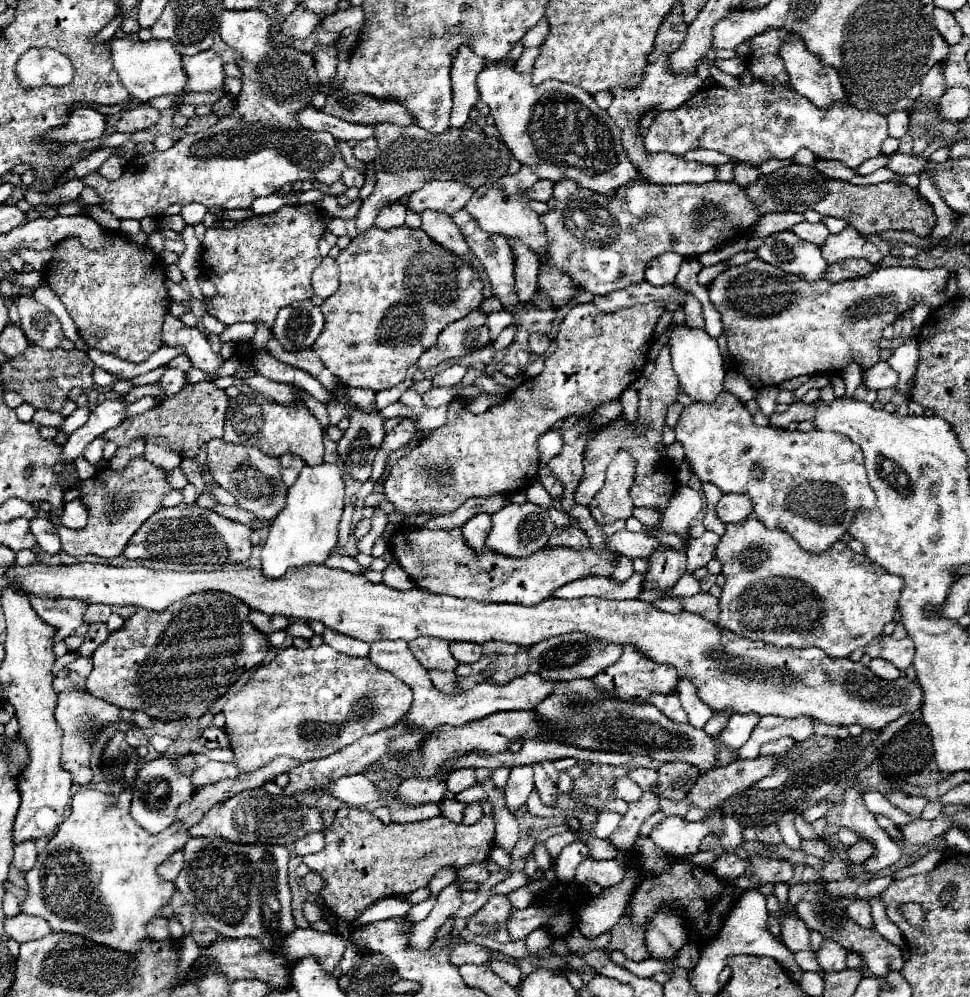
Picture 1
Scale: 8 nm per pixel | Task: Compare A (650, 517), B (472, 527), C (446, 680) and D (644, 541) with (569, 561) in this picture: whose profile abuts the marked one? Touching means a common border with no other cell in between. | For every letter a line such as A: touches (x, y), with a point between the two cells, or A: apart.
A: apart
B: touches (469, 543)
C: apart
D: touches (612, 547)

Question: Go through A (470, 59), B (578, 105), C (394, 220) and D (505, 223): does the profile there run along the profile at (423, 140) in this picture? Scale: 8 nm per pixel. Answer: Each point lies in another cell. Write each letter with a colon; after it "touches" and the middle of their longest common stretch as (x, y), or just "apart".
A: touches (457, 127)
B: touches (506, 146)
C: touches (382, 208)
D: touches (493, 181)

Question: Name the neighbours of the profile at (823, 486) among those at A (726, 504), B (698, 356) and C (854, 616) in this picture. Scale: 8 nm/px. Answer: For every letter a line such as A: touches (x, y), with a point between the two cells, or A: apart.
A: touches (744, 495)
B: touches (709, 401)
C: touches (796, 540)

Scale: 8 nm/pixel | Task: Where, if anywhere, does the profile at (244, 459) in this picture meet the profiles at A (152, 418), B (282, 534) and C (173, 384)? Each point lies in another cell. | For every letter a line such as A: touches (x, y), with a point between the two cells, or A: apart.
A: touches (212, 438)
B: touches (282, 508)
C: apart

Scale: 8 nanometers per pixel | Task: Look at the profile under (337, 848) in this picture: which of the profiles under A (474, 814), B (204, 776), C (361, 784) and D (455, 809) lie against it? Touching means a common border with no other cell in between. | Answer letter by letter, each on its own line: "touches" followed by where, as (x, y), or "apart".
A: touches (474, 822)
B: apart
C: touches (354, 806)
D: touches (450, 819)

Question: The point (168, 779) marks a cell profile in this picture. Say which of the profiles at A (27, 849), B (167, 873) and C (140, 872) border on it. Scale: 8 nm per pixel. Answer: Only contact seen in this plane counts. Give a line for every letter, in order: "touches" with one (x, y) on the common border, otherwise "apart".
A: apart
B: apart
C: touches (143, 827)

